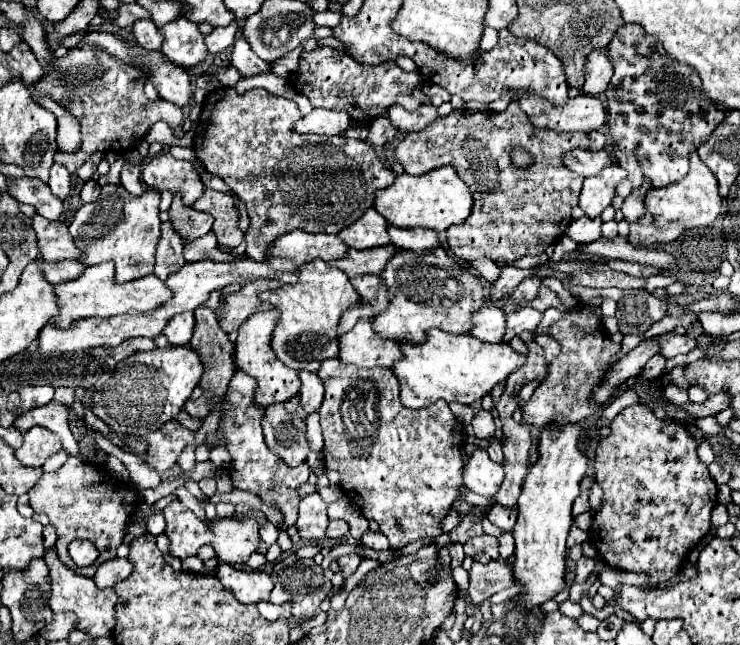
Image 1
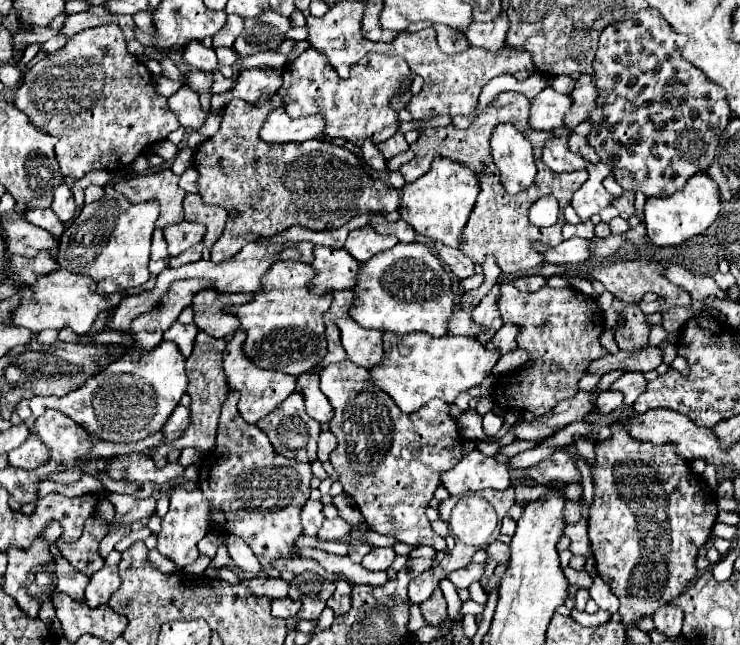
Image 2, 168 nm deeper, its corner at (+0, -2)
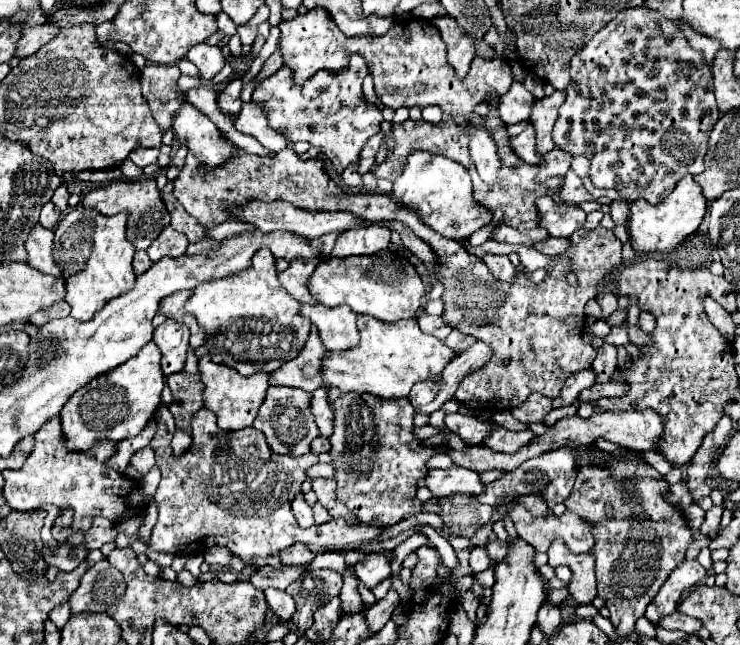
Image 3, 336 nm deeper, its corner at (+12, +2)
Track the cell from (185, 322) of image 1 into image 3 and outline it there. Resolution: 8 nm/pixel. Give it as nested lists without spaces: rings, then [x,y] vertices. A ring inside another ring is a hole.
[[[166,320],[154,330],[154,344],[162,352],[164,376],[176,374],[184,368],[186,354],[188,354],[188,336],[190,336],[188,328],[172,320]]]

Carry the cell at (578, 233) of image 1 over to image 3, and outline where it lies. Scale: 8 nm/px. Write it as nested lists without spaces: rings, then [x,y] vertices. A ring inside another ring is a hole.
[[[550,196],[536,200],[540,210],[540,226],[548,230],[550,236],[570,236],[584,226],[586,214],[578,206],[558,204]]]

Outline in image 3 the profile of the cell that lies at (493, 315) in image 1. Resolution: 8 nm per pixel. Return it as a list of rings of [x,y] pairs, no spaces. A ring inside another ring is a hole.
[[[426,312],[418,314],[418,324],[420,324],[420,330],[424,334],[432,334],[432,336],[436,336],[440,340],[446,340],[446,336],[452,332],[450,326],[446,326],[440,316],[430,316]]]

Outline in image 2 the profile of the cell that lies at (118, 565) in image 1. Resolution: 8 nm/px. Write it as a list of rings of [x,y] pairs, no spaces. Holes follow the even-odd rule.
[[[104,566],[96,574],[90,576],[90,584],[86,586],[86,602],[90,608],[100,604],[108,604],[112,592],[120,586],[120,576],[116,566]]]

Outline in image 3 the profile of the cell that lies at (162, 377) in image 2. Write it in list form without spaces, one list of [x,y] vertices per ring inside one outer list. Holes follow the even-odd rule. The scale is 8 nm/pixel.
[[[148,342],[144,348],[140,348],[140,354],[102,374],[100,378],[94,378],[90,384],[72,394],[60,412],[62,438],[66,448],[72,452],[86,452],[102,440],[120,442],[140,434],[162,400],[160,394],[164,388],[164,374],[160,370],[160,358],[162,354],[158,346]]]

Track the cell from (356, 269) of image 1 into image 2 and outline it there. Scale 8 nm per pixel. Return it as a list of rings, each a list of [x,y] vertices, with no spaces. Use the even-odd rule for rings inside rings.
[[[328,246],[314,248],[316,278],[312,280],[312,290],[322,294],[326,290],[342,290],[356,286],[356,274],[360,274],[360,262],[348,254],[348,250],[336,250]]]

